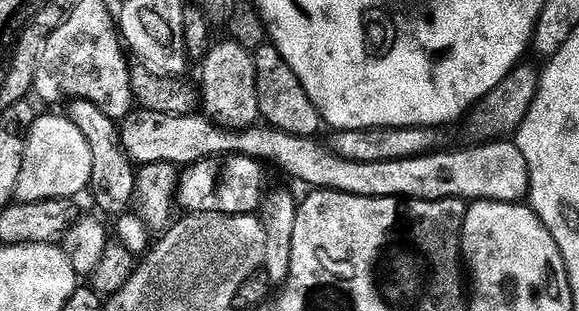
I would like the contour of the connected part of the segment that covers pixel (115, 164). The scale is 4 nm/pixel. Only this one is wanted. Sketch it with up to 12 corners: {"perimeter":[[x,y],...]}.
{"perimeter":[[69,102],[68,116],[93,151],[90,186],[110,213],[133,204],[136,167],[117,122],[94,102]]}

